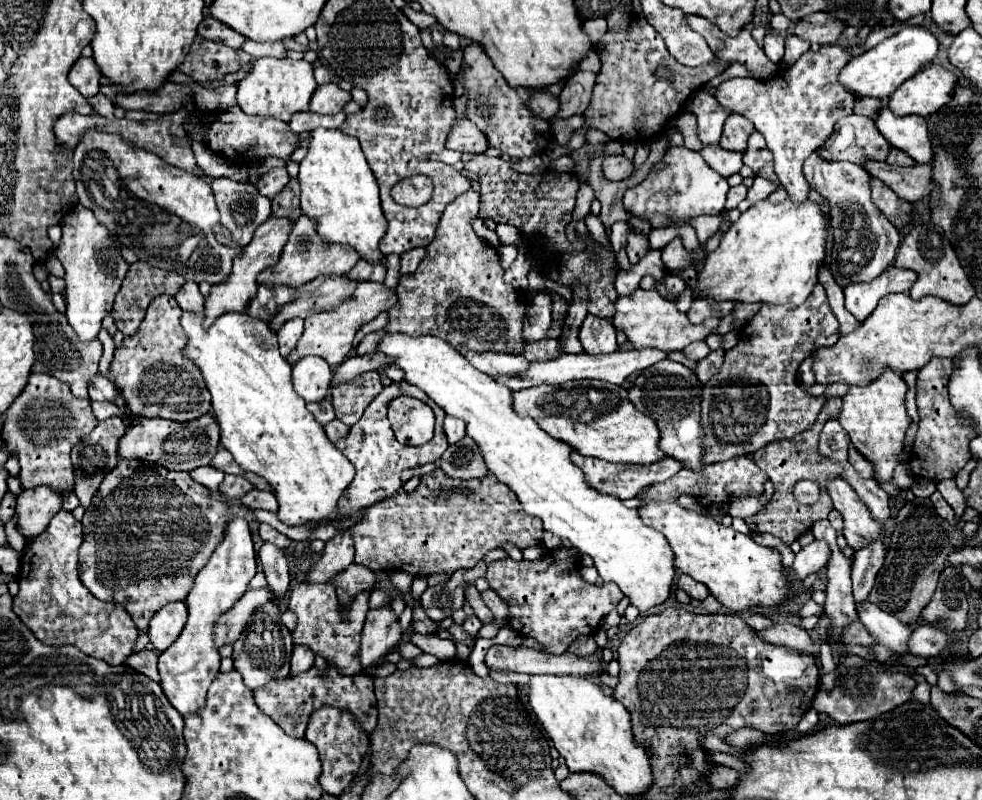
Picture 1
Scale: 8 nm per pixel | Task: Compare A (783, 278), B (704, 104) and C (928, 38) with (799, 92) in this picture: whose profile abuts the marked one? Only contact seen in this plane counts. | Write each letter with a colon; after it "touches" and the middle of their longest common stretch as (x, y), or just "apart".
A: touches (797, 202)
B: touches (722, 105)
C: touches (841, 84)

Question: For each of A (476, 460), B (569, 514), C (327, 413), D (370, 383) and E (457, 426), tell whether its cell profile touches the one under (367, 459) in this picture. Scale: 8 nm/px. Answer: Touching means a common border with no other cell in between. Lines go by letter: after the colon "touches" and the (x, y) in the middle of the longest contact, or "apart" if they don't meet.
A: touches (442, 453)
B: touches (416, 386)
C: apart
D: touches (367, 406)
E: touches (444, 431)

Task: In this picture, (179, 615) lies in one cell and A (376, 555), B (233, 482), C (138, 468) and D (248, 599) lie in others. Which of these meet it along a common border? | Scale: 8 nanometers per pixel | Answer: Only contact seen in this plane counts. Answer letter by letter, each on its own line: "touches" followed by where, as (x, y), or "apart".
A: apart
B: apart
C: touches (160, 609)
D: apart

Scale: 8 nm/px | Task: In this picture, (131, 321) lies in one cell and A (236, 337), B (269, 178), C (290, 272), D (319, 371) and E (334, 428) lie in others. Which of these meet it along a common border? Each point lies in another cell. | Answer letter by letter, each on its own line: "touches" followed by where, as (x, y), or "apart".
A: apart
B: apart
C: apart
D: apart
E: apart

